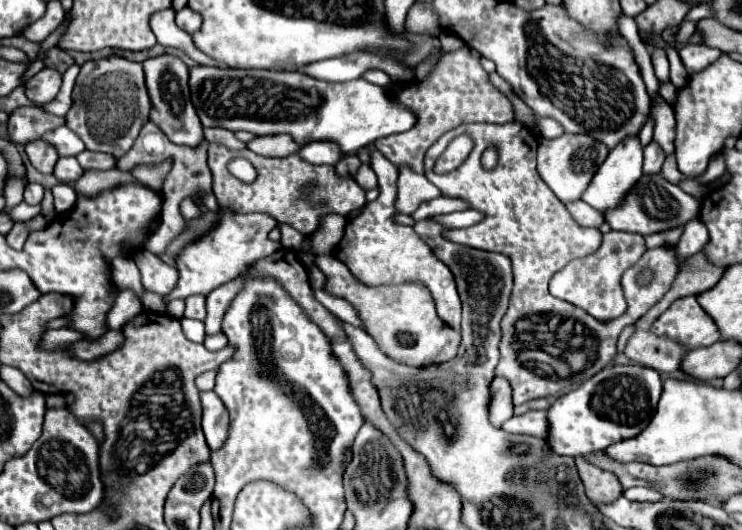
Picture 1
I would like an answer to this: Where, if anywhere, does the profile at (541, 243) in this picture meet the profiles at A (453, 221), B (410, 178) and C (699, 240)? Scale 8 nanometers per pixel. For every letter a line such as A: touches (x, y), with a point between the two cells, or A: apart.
A: touches (470, 225)
B: touches (432, 184)
C: touches (675, 254)

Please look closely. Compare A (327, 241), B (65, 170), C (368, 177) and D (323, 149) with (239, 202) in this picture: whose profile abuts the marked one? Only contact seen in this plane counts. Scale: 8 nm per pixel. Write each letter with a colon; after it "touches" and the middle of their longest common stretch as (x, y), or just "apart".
A: touches (324, 215)
B: apart
C: touches (359, 184)
D: touches (312, 163)

